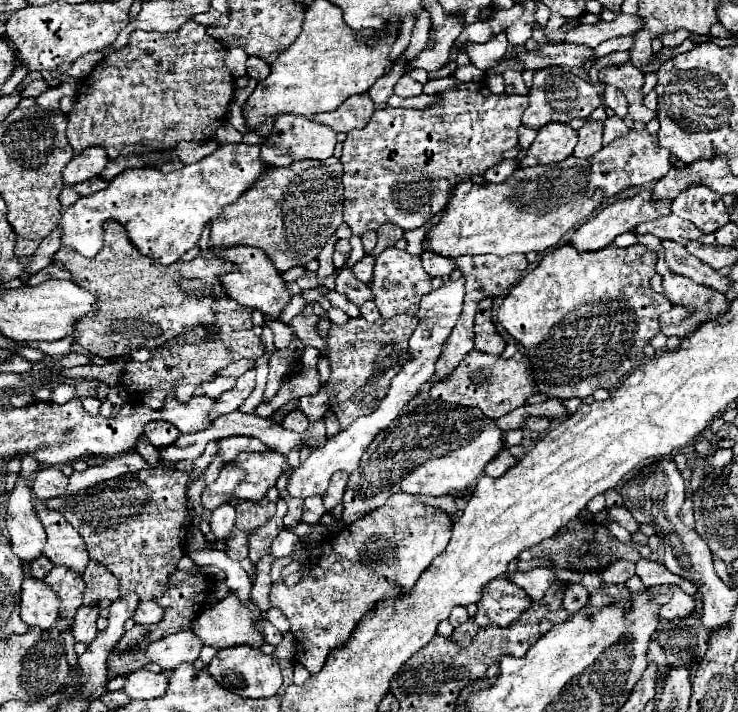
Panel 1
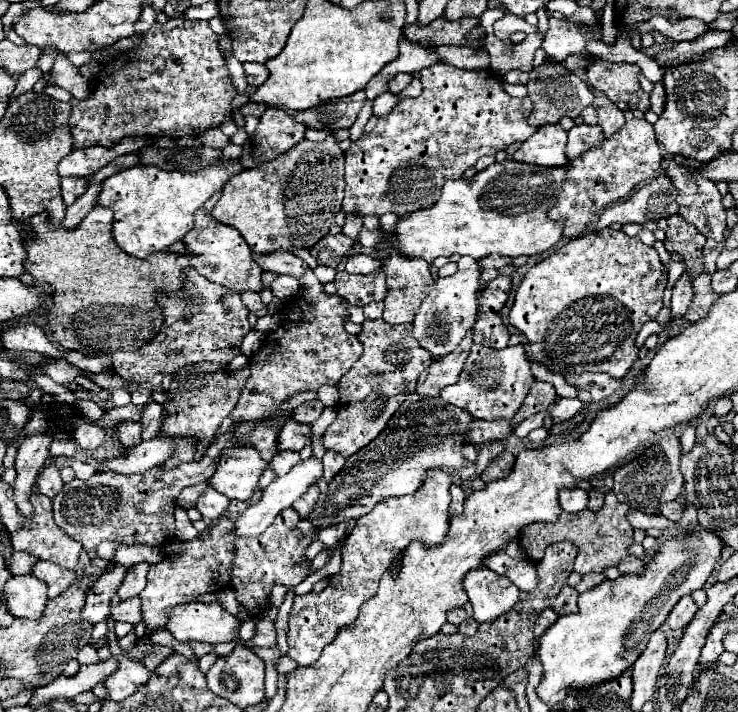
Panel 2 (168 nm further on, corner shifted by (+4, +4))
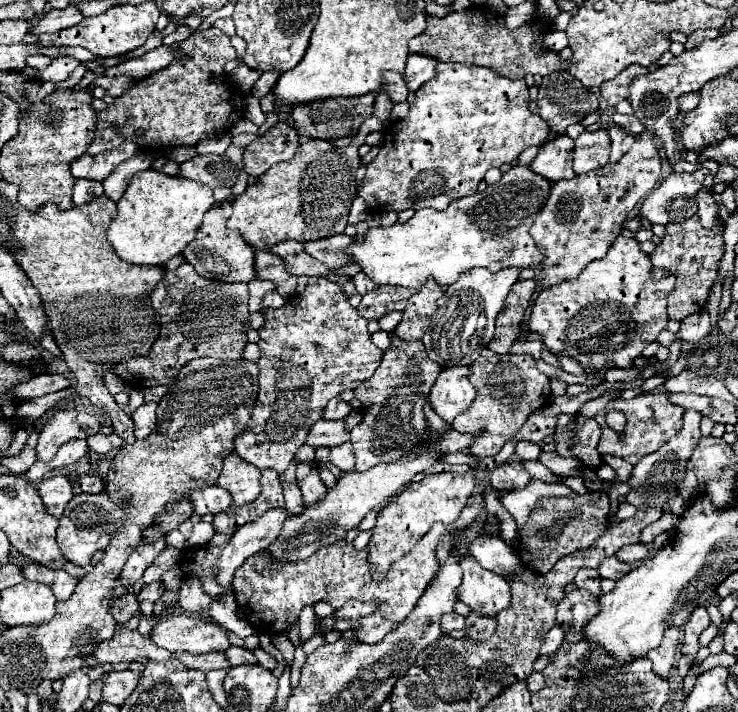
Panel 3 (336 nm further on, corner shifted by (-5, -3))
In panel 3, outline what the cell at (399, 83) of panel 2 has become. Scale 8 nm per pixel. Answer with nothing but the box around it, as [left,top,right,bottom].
[379,73,409,103]

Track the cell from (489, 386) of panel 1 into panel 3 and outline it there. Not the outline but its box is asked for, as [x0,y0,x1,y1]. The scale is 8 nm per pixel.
[453,349,551,459]

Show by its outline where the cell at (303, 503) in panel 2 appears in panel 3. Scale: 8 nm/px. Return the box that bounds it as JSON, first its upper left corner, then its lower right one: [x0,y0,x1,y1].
[297,461,327,505]

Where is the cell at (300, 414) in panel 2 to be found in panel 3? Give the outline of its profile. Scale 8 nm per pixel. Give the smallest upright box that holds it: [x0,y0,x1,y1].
[323,399,351,419]

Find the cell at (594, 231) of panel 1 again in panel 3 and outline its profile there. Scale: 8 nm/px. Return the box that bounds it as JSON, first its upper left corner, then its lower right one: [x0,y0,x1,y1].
[639,169,709,223]

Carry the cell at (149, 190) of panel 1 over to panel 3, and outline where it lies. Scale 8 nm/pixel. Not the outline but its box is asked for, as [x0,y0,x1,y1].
[107,171,213,265]

